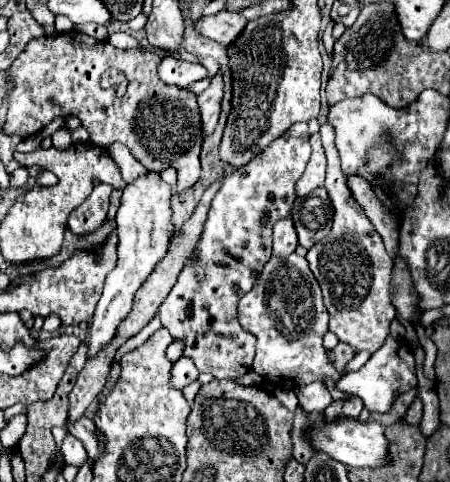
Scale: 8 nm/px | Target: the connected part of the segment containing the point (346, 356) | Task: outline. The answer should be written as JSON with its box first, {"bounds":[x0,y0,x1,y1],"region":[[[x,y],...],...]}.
{"bounds":[331,344,353,374],"region":[[[337,344],[335,350],[333,350],[333,358],[331,358],[331,364],[335,364],[335,370],[345,374],[345,366],[347,362],[353,358],[353,348],[347,346],[347,344]]]}

